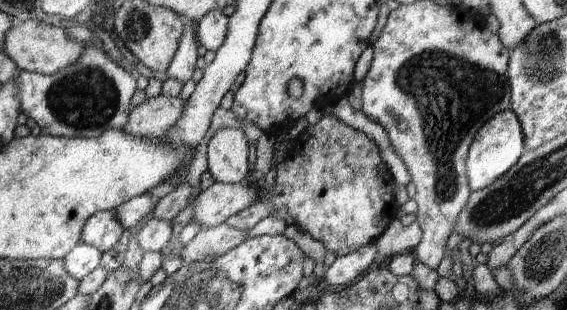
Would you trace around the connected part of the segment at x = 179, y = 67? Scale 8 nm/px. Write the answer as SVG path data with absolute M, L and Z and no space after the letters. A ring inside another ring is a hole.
M181 16L181 18L184 20L184 32L182 32L182 38L178 44L178 52L176 52L166 73L169 78L174 78L184 85L192 78L197 67L199 59L197 47L200 44L196 40L197 22L185 16Z

